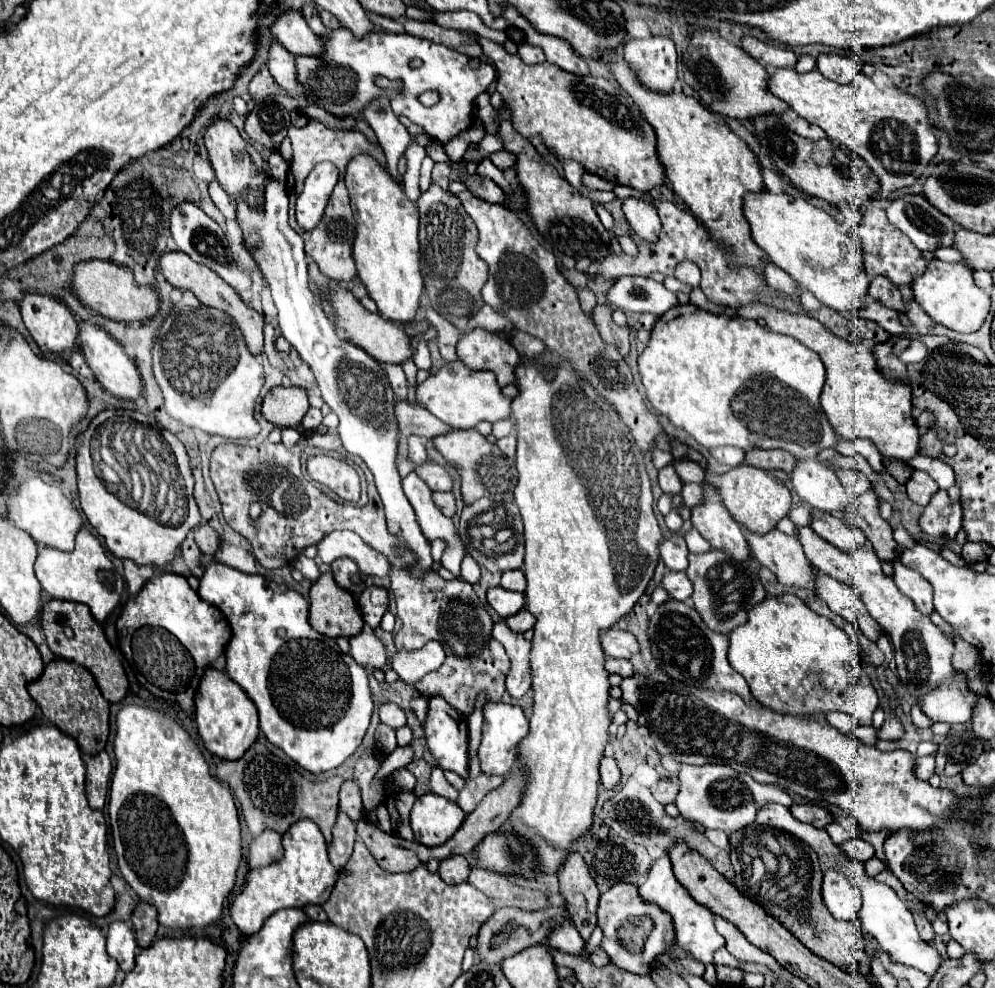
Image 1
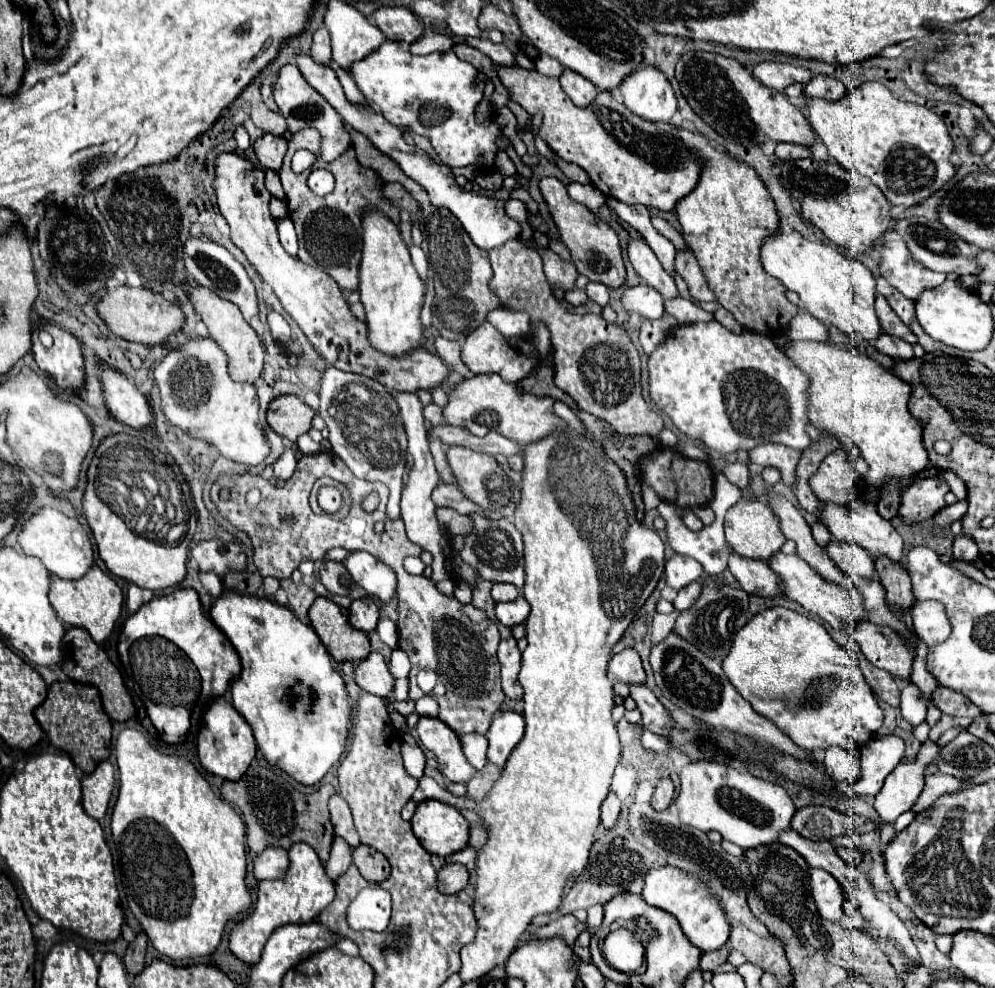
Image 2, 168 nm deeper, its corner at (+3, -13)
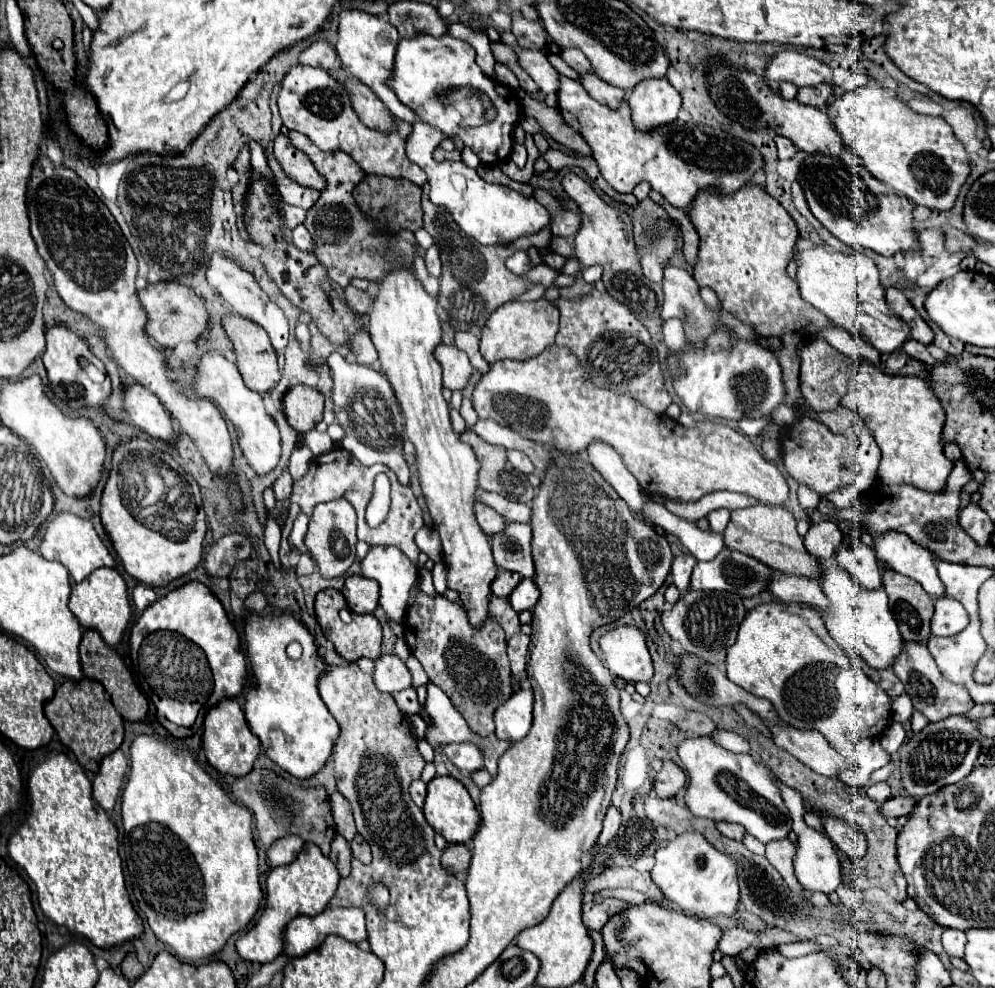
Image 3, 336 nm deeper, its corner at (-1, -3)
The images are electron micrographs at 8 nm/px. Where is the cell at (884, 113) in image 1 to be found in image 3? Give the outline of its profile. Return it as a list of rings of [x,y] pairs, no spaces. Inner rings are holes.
[[[869,80],[855,92],[845,92],[827,104],[833,112],[831,122],[839,132],[843,144],[853,154],[857,154],[865,168],[881,182],[885,182],[895,194],[913,200],[915,204],[927,206],[931,210],[949,210],[969,176],[969,156],[961,142],[953,136],[953,130],[941,116],[927,116],[911,110],[901,98],[885,94],[885,88],[877,80]]]

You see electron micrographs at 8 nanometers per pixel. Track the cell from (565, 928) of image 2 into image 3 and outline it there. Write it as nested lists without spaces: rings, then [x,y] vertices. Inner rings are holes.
[[[605,900],[603,904],[595,904],[595,902],[583,904],[583,924],[589,930],[601,930],[605,926],[605,922],[613,914],[621,912],[623,908],[627,908],[627,904],[619,902],[619,900]]]

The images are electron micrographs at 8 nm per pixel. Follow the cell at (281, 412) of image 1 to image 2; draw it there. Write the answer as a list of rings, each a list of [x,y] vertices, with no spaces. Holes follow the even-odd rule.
[[[279,396],[267,410],[269,426],[281,436],[295,442],[301,434],[309,432],[315,412],[299,396]]]

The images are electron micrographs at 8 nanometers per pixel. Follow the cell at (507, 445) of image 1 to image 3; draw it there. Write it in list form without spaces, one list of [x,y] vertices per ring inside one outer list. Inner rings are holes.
[[[509,450],[509,462],[517,468],[517,470],[521,470],[523,474],[531,474],[535,468],[533,468],[533,464],[531,464],[531,460],[523,454],[523,452],[519,452],[519,450]]]

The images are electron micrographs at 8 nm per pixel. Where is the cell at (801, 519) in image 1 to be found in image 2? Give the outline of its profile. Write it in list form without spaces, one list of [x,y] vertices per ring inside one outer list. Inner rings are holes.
[[[819,522],[819,524],[815,524],[813,526],[813,538],[815,538],[815,542],[819,542],[819,546],[827,546],[827,540],[831,540],[831,534],[829,534],[829,530]]]

